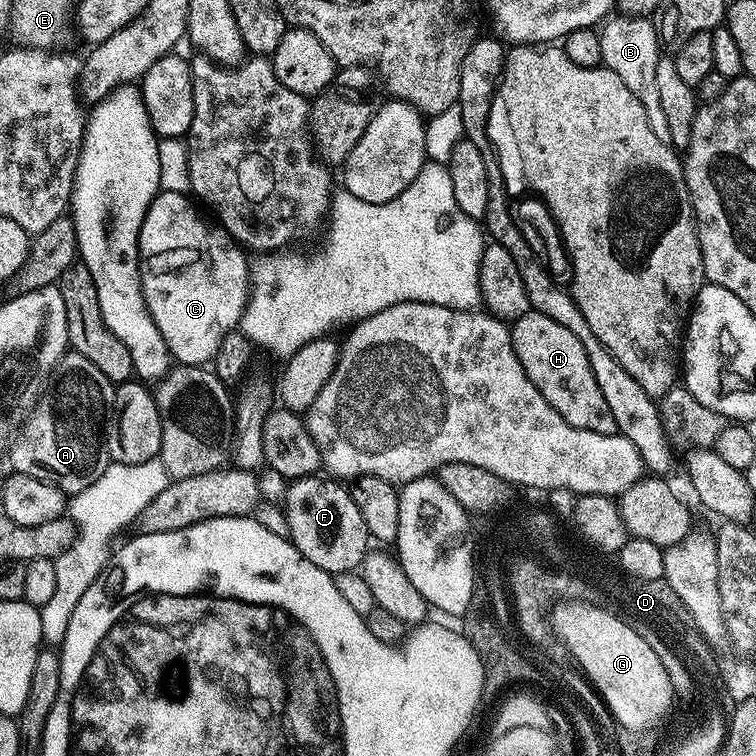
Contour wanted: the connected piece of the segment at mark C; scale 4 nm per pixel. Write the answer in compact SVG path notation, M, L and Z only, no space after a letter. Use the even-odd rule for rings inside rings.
M161 191L152 199L152 205L142 222L140 231L140 288L144 292L144 301L150 318L154 318L154 326L158 326L169 352L172 353L173 361L180 366L204 366L215 357L216 351L220 349L221 337L239 325L250 291L250 260L249 257L244 257L245 249L237 244L223 227L215 226L216 228L208 229L207 222L200 217L199 210L187 200L188 198L183 192Z

